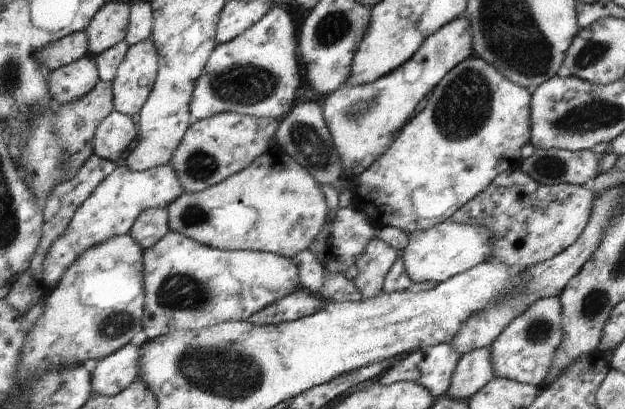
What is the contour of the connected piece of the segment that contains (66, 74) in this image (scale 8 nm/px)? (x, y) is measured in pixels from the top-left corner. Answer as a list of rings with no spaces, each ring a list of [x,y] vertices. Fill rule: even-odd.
[[[86,55],[51,71],[48,76],[48,91],[55,104],[70,103],[88,95],[100,81],[95,58]]]

